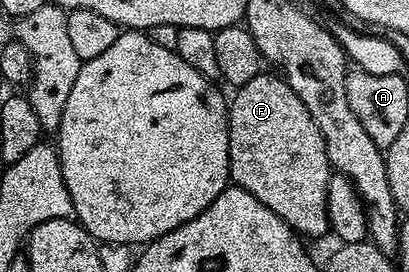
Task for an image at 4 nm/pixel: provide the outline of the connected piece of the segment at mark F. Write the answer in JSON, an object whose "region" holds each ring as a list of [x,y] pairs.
{"region":[[[260,71],[249,83],[237,87],[233,94],[229,101],[229,175],[232,184],[255,195],[263,207],[271,207],[271,211],[287,222],[294,233],[306,238],[328,234],[327,179],[331,166],[323,135],[319,135],[319,127],[315,127],[315,119],[311,119],[299,95],[291,91],[284,77],[272,77],[267,71]]]}

